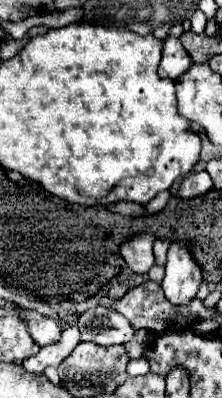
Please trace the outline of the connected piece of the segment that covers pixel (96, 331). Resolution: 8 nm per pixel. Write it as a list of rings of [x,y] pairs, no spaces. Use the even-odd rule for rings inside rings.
[[[92,306],[78,318],[78,328],[84,342],[94,342],[100,346],[126,344],[136,336],[136,330],[120,312],[112,312],[112,308]]]

